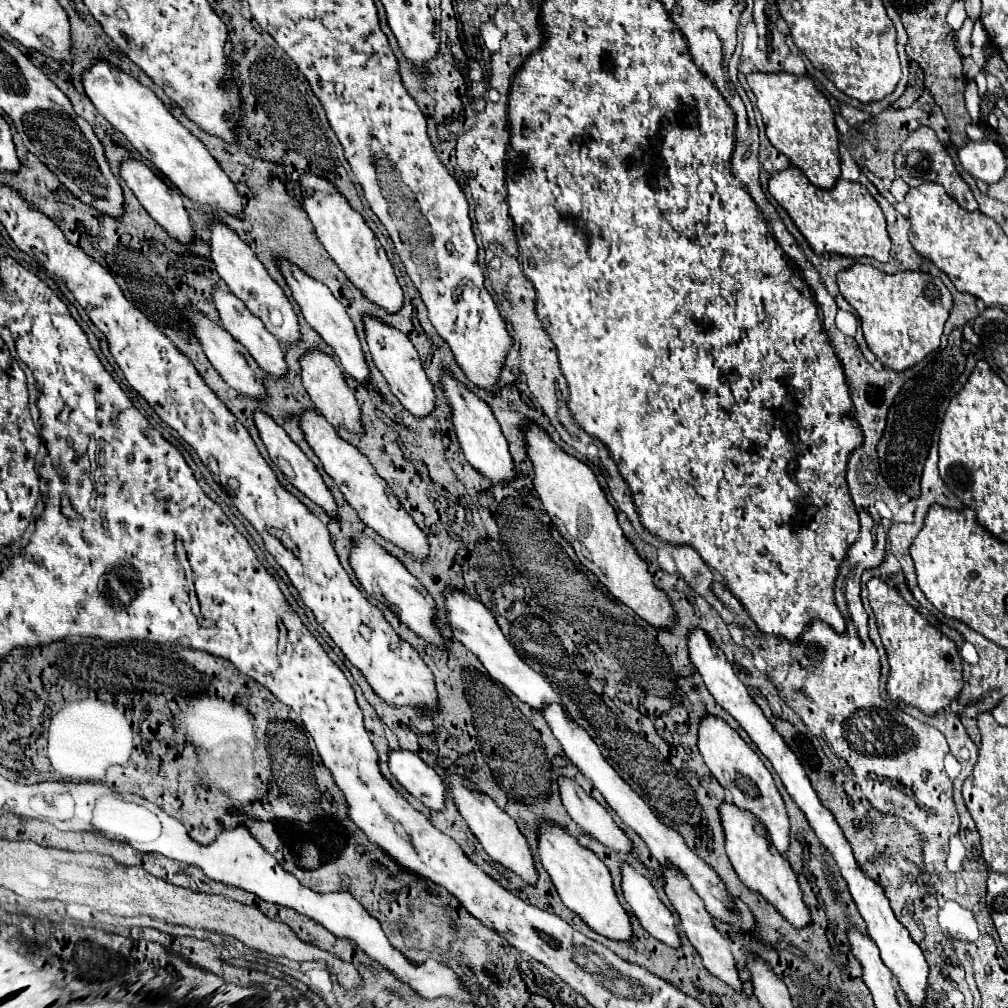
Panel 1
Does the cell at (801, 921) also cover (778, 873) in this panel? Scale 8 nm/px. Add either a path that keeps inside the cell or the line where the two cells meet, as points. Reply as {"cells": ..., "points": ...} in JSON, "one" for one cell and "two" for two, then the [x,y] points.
{"cells":"one","points":[[792,897]]}

